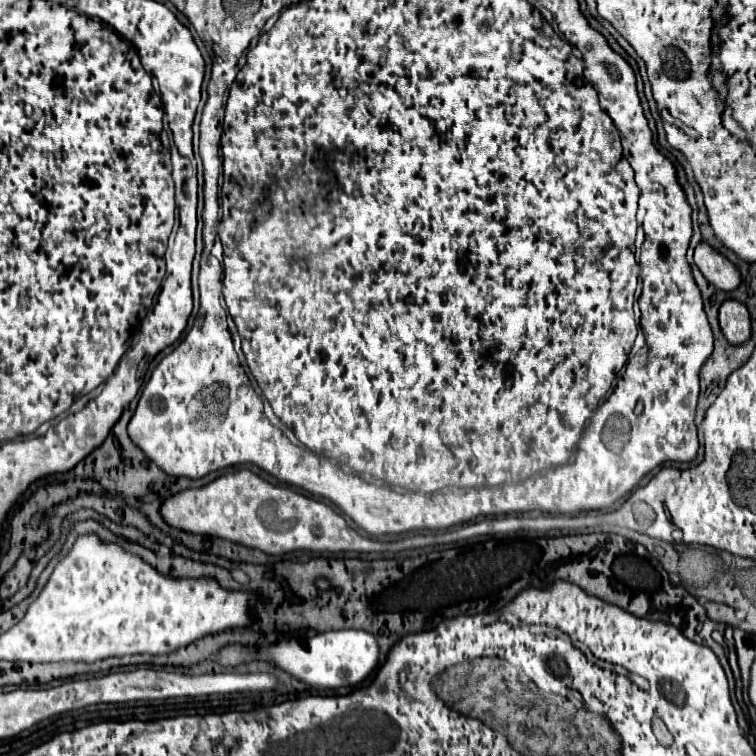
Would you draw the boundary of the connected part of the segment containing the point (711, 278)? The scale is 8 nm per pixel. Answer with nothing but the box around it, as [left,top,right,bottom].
[695,242,741,292]

